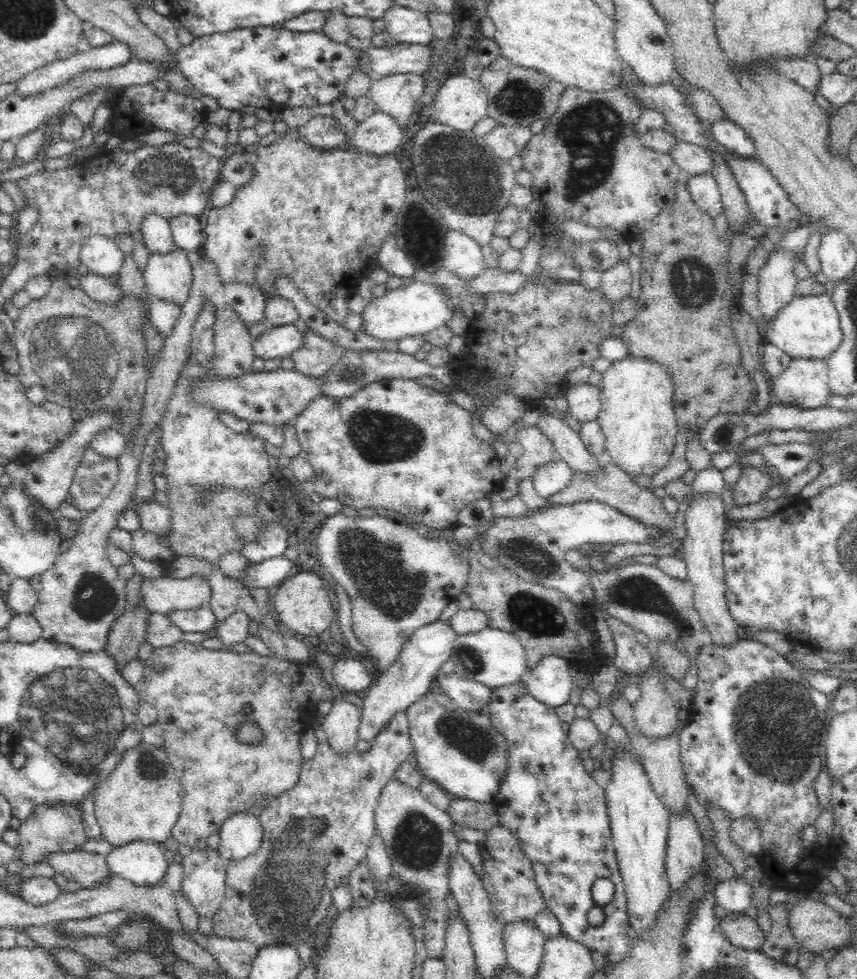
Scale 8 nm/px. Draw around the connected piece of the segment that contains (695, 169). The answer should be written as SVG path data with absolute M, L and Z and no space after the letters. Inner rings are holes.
M677 140L669 150L669 155L674 159L683 175L687 177L696 176L696 174L712 174L714 170L712 157L700 145Z

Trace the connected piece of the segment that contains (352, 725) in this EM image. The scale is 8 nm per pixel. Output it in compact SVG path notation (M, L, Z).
M345 699L332 700L331 710L321 717L321 721L327 735L326 742L332 745L338 755L362 747L358 738L361 713L352 702Z

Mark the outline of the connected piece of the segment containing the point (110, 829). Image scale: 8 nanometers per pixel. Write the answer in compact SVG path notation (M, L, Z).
M140 742L138 746L126 750L114 770L100 781L93 793L95 817L101 826L101 836L113 847L126 846L132 840L163 843L172 836L172 828L181 811L182 794L175 770L169 764L168 755L163 748Z

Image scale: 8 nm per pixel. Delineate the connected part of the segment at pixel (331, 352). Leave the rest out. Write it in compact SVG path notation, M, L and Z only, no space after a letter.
M312 329L303 333L302 346L294 350L290 356L294 363L293 369L300 374L305 374L310 378L323 376L347 351L346 348L330 342L327 338L322 338Z

